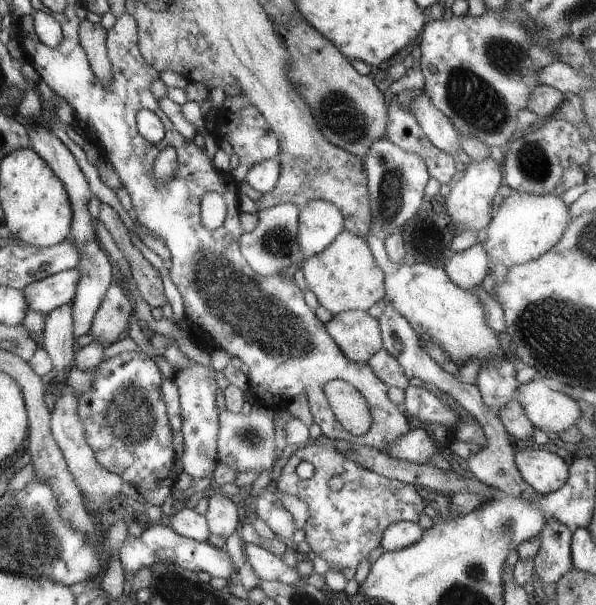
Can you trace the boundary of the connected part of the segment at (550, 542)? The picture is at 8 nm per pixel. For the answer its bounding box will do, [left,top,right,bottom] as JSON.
[532,521,573,583]

